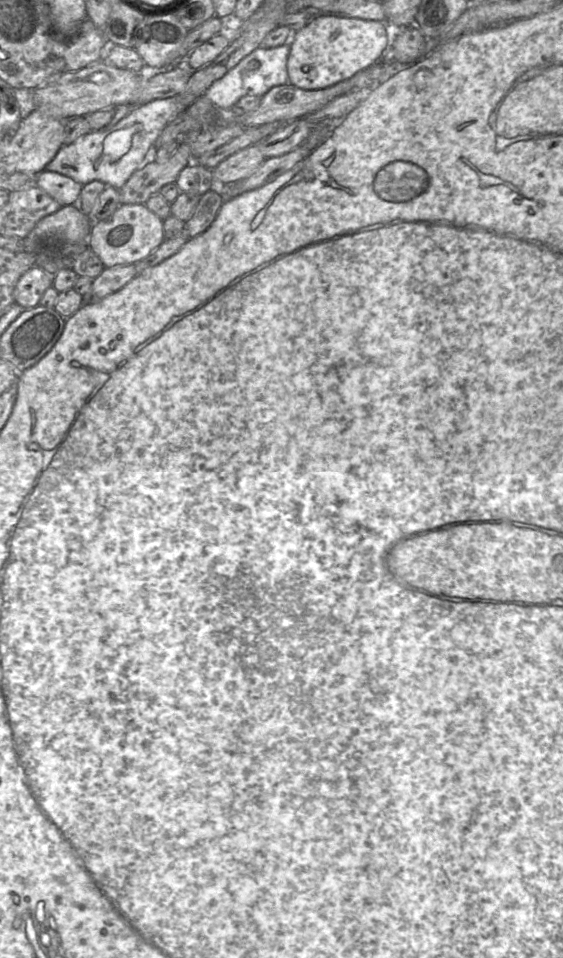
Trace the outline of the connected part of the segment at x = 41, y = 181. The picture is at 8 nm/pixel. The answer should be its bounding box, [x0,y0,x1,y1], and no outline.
[36,169,83,206]

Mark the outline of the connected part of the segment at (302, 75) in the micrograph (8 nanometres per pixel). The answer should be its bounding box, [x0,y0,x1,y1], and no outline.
[287,15,392,90]

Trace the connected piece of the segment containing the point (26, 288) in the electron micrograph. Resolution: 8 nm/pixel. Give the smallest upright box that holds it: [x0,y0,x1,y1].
[14,267,54,309]

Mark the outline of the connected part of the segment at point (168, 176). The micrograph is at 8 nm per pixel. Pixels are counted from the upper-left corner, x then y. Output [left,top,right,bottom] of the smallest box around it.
[119,142,191,204]

